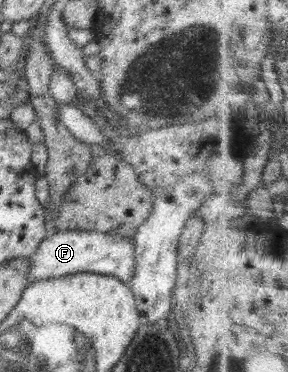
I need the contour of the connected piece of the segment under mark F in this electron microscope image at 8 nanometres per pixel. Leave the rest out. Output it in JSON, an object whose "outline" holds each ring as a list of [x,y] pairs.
{"outline":[[[95,231],[51,232],[41,241],[31,261],[28,275],[30,284],[37,280],[85,272],[113,276],[128,284],[135,273],[134,239]]]}

